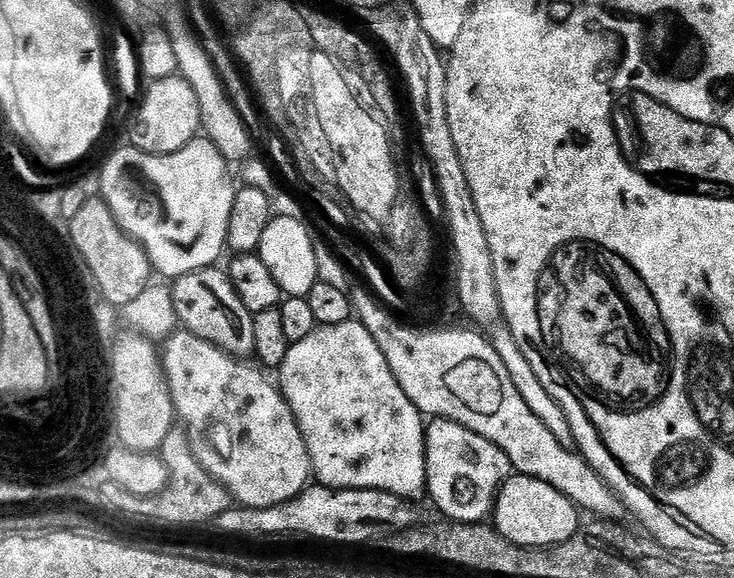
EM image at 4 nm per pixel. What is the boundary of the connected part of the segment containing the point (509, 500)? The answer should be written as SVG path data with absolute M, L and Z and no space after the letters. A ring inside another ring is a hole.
M513 474L500 487L500 493L496 496L494 527L517 548L551 550L580 531L580 515L581 509L572 503L568 493L559 492L553 484L536 476Z

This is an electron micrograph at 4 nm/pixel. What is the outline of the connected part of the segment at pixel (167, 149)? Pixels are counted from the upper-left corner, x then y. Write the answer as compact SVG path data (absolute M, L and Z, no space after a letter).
M179 74L151 81L147 86L148 93L145 94L144 101L140 104L140 113L136 116L135 147L146 154L174 154L191 140L197 139L201 131L198 94L194 94L191 82Z

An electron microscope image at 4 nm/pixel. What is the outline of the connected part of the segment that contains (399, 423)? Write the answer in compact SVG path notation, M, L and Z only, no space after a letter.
M353 318L342 322L338 326L317 326L310 334L306 334L306 338L302 338L302 342L289 344L286 358L280 363L278 369L278 383L280 391L284 393L284 397L292 412L296 415L296 421L304 434L304 441L312 458L315 479L323 487L382 490L395 496L401 496L402 499L409 502L415 501L417 499L415 496L421 495L423 497L425 495L428 486L428 449L426 447L425 417L414 406L414 402L410 402L410 398L406 398L406 390L402 390L398 378L394 378L394 370L390 370L390 362L386 362L386 354L382 354L378 342L374 342L370 330L366 330L366 326L362 326L359 320Z

